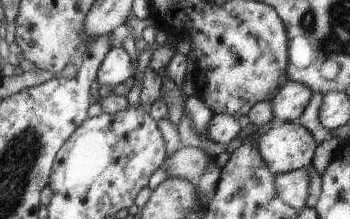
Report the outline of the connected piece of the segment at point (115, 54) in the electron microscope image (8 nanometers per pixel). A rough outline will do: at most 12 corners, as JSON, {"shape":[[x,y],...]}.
{"shape":[[111,47],[97,69],[101,91],[121,85],[135,63]]}

